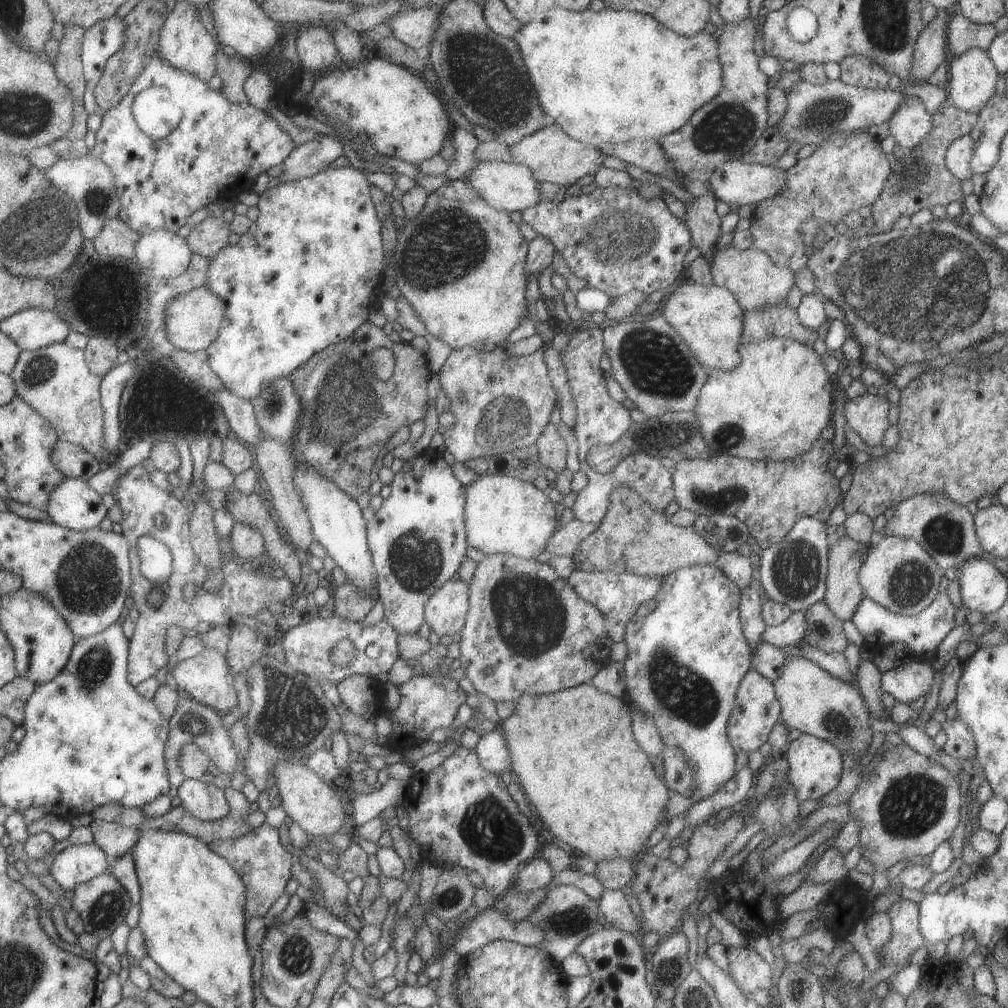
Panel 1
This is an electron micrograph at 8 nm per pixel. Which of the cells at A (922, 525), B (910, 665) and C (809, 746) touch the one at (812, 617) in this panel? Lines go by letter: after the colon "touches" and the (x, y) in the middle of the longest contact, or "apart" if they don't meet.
A: apart
B: apart
C: apart

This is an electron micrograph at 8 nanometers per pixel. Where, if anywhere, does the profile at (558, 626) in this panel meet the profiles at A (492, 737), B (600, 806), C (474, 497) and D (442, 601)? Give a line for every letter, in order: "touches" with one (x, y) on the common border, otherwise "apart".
A: apart
B: touches (554, 691)
C: touches (510, 554)
D: touches (467, 607)

